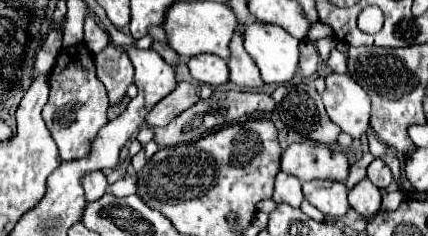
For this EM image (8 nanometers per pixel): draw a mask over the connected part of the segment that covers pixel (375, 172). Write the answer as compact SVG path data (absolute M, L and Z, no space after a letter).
M375 158L369 168L367 168L367 178L377 186L377 188L387 188L391 182L393 182L393 176L391 176L391 170L389 166L381 160L381 158Z

